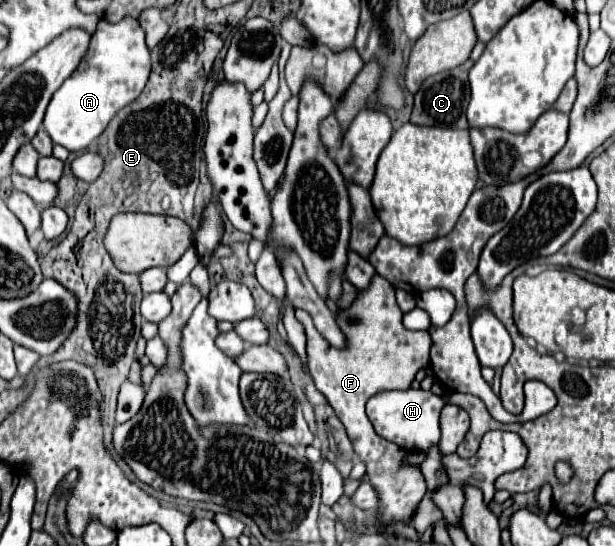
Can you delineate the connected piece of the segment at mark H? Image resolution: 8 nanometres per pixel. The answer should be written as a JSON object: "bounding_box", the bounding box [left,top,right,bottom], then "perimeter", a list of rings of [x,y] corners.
{"bounding_box":[366,389,444,451],"perimeter":[[[408,389],[408,391],[384,391],[374,395],[366,405],[366,415],[372,421],[376,433],[406,451],[428,451],[440,439],[440,411],[444,407],[442,397],[422,391],[422,389]]]}

